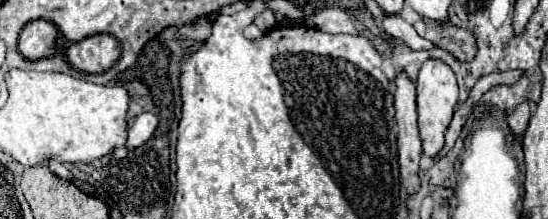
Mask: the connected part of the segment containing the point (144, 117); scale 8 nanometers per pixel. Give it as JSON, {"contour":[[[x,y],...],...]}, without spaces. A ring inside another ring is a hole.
{"contour":[[[142,113],[142,115],[138,115],[134,119],[134,123],[132,123],[132,127],[128,129],[126,149],[132,151],[132,149],[140,147],[142,143],[146,143],[152,137],[156,125],[158,125],[158,117],[154,113]]]}

